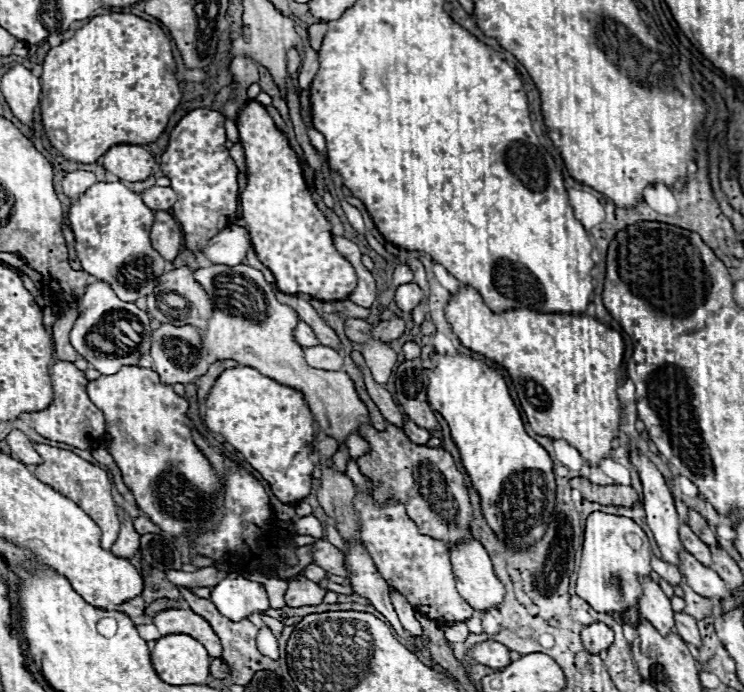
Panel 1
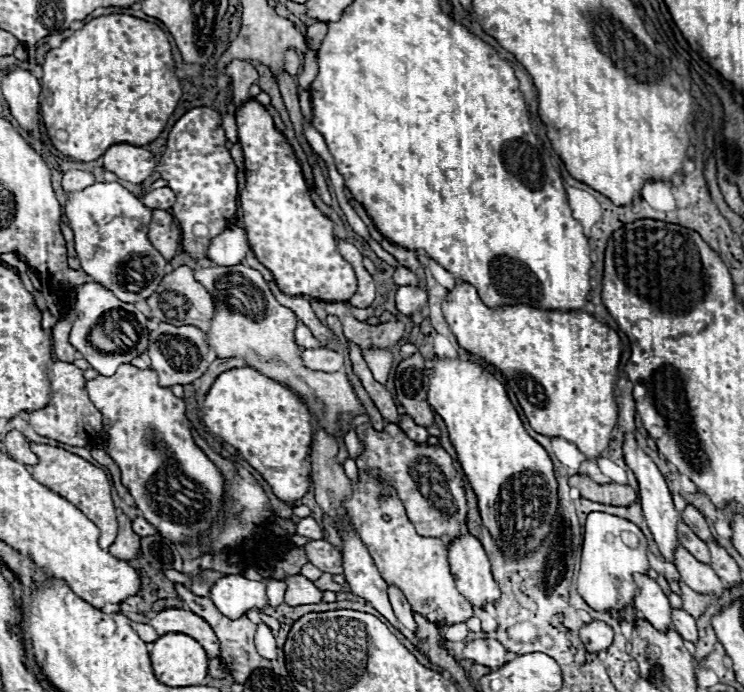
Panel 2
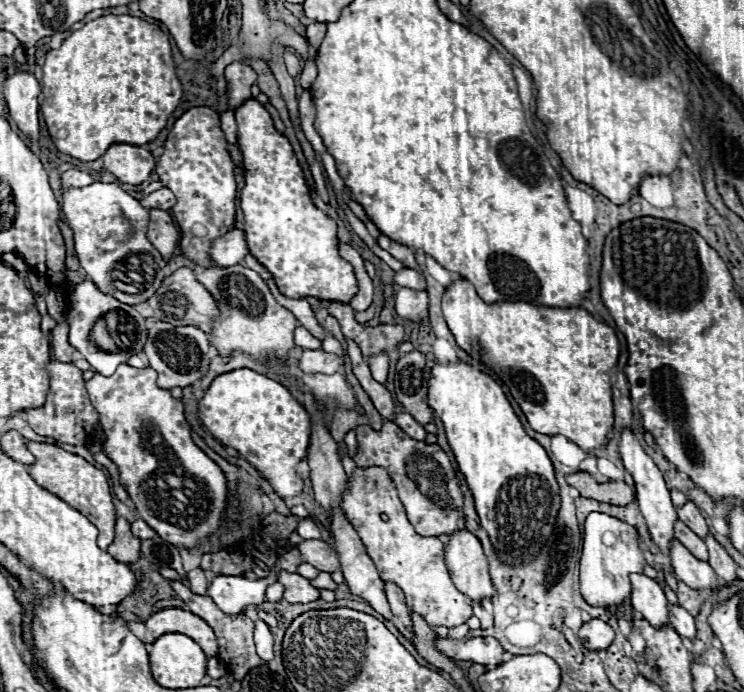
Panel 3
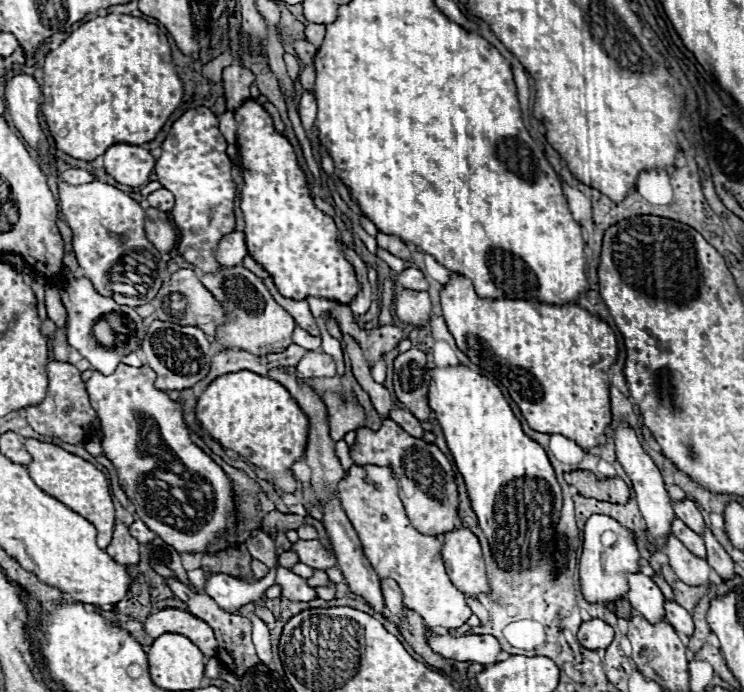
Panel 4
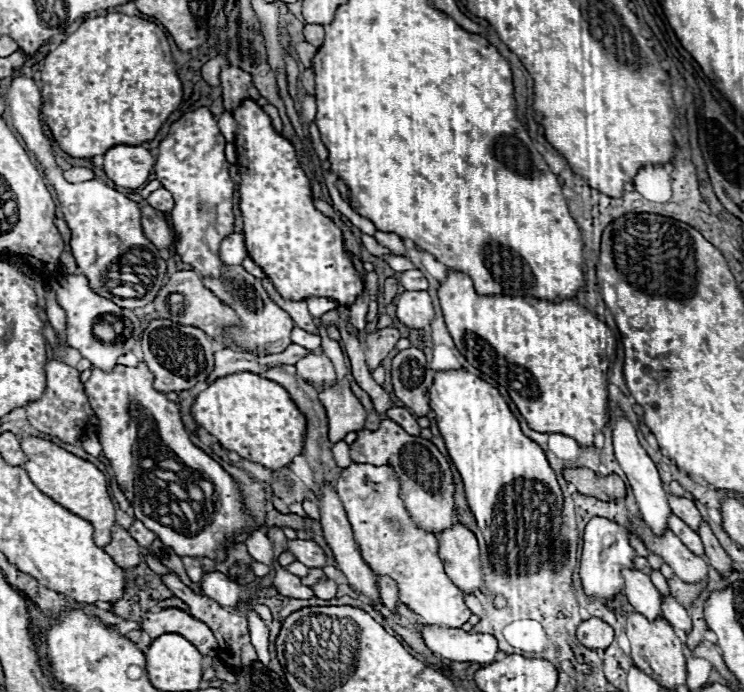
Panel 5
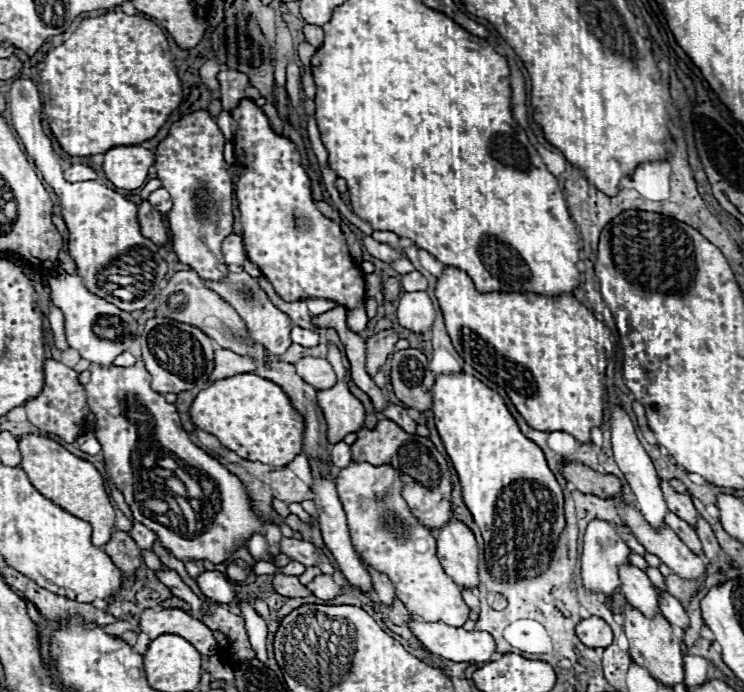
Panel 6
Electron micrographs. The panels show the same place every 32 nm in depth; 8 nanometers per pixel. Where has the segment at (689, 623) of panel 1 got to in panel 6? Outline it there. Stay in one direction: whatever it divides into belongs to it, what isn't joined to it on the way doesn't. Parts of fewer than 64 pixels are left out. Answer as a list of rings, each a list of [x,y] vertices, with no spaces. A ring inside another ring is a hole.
[[[668,592],[660,594],[660,612],[664,614],[664,618],[666,618],[672,626],[678,626],[678,628],[684,630],[684,628],[688,628],[688,624],[690,624],[684,606],[682,606],[674,596],[670,596]]]

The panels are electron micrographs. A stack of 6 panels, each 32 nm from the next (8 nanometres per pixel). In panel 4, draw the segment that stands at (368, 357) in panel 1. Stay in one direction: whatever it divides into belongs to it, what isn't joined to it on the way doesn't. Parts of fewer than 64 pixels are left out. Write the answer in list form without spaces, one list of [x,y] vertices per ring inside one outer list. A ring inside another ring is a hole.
[[[384,356],[378,358],[378,360],[372,364],[370,370],[372,370],[372,378],[374,378],[376,382],[384,384],[384,380],[386,380],[386,360],[384,360]]]

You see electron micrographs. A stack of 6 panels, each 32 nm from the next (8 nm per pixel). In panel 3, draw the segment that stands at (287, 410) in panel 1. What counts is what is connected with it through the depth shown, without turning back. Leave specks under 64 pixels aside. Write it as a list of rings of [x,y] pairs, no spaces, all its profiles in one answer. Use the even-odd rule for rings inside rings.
[[[240,368],[220,374],[206,390],[200,406],[200,420],[224,446],[236,448],[264,478],[280,498],[294,498],[304,492],[304,480],[296,466],[306,458],[310,444],[310,414],[280,382]]]

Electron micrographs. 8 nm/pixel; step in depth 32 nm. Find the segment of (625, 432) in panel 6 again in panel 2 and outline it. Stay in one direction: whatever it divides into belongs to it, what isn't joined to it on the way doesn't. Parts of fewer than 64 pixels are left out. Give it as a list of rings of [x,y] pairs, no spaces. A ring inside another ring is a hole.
[[[626,434],[626,442],[624,442],[624,458],[626,458],[626,464],[628,468],[636,474],[638,478],[638,484],[640,484],[640,504],[642,504],[642,510],[644,510],[644,518],[648,522],[648,528],[654,536],[654,542],[658,544],[662,556],[668,560],[668,562],[674,562],[674,552],[676,548],[680,546],[678,542],[678,536],[676,536],[676,524],[680,520],[678,512],[674,510],[674,504],[672,504],[672,492],[668,490],[666,482],[664,482],[664,476],[660,474],[660,470],[656,468],[656,464],[638,448],[636,440],[632,434]]]

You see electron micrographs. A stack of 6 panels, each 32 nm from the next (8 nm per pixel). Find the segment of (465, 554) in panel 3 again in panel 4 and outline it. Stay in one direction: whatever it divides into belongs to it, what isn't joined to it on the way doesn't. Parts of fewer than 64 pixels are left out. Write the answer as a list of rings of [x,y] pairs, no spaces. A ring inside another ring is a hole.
[[[456,528],[452,532],[446,532],[442,558],[450,580],[460,592],[470,598],[492,592],[486,578],[486,564],[482,558],[480,542],[470,530]]]

